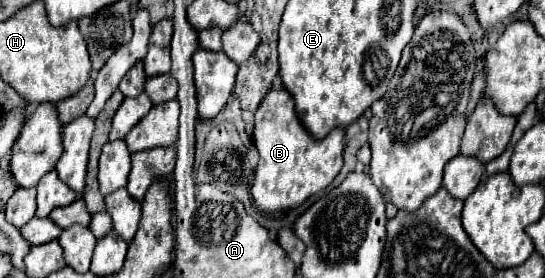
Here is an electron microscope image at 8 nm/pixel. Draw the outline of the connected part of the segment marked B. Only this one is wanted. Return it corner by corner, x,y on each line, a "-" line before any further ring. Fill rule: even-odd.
271,88
255,112
253,142
259,152
259,164
255,168
255,180
251,186
253,202
263,212
275,212
295,208
305,198
327,188
343,166
345,130
335,128
325,138
315,140
295,112
291,94
285,88

